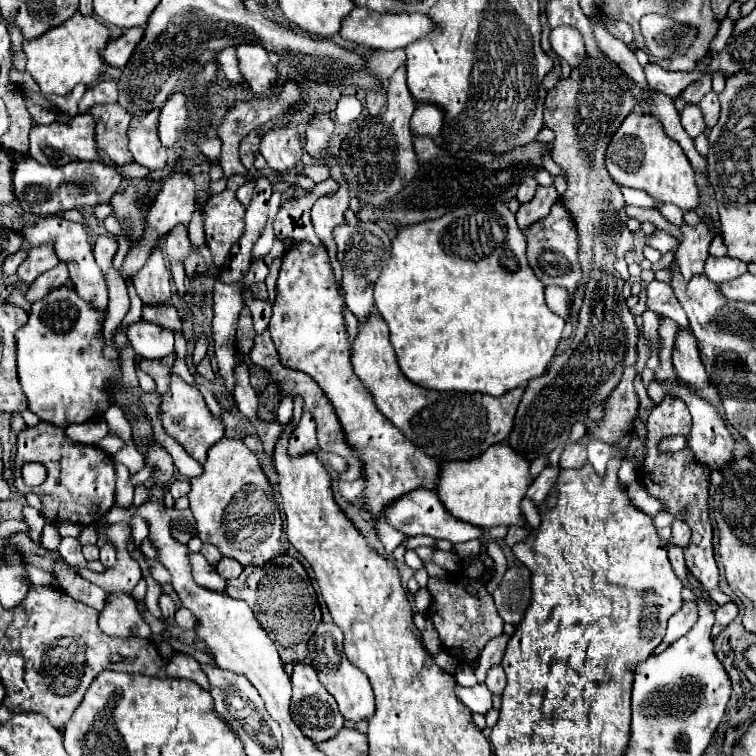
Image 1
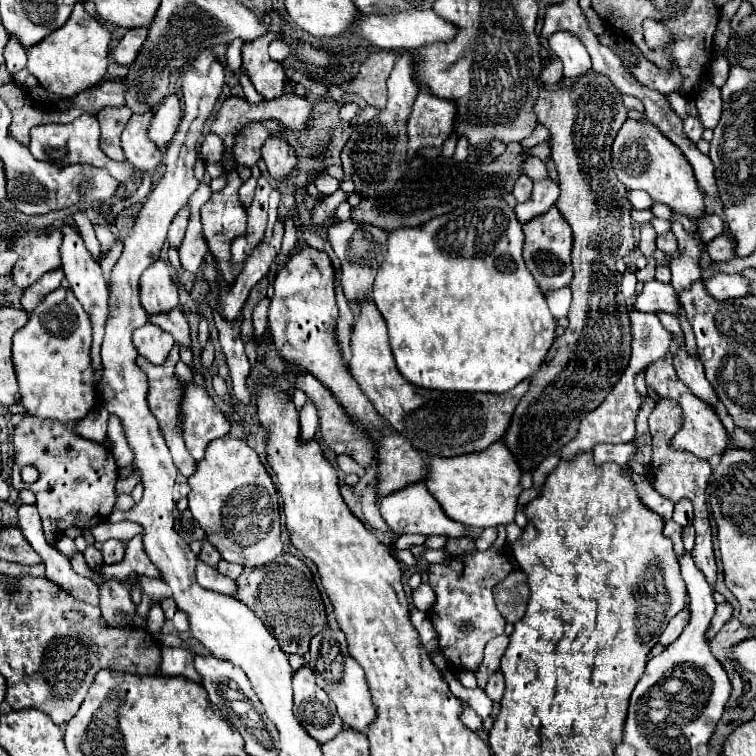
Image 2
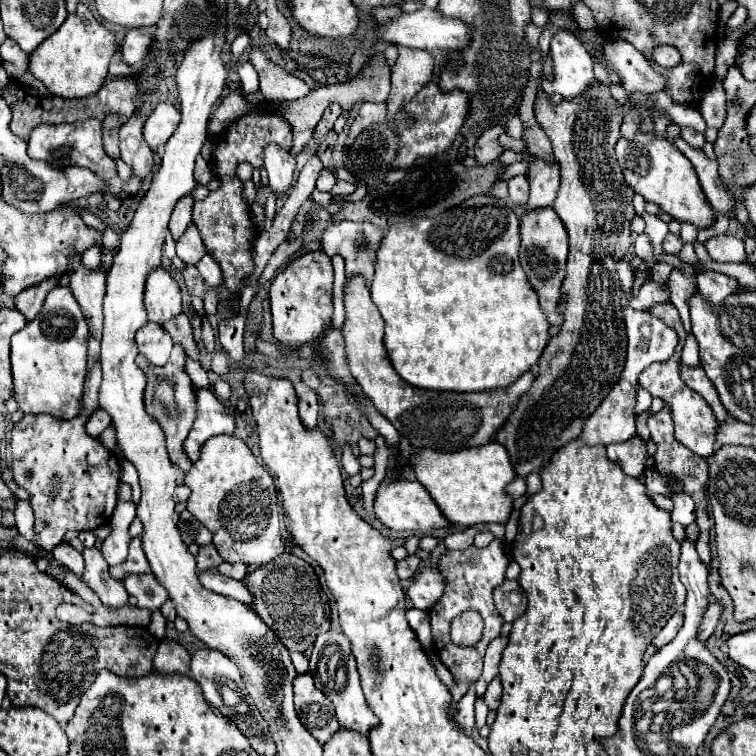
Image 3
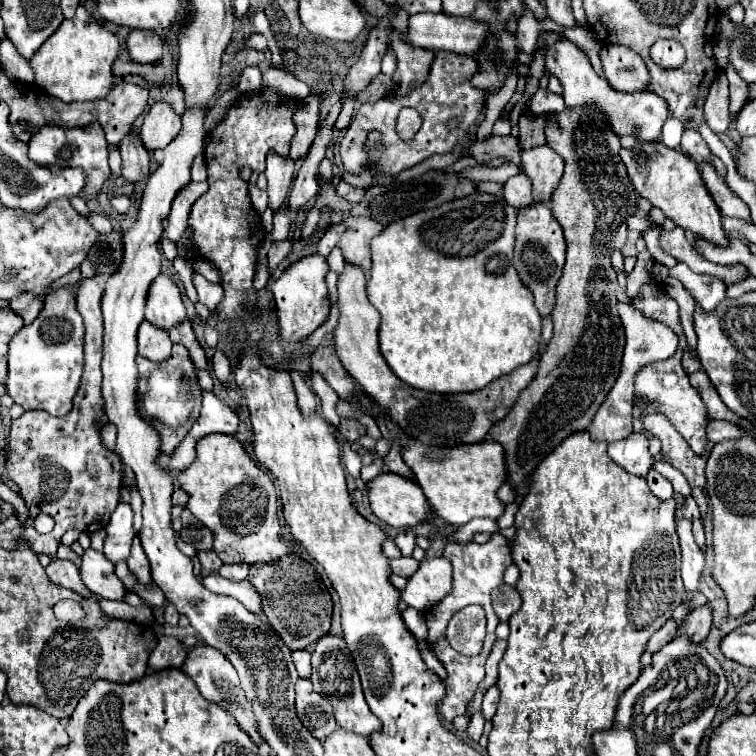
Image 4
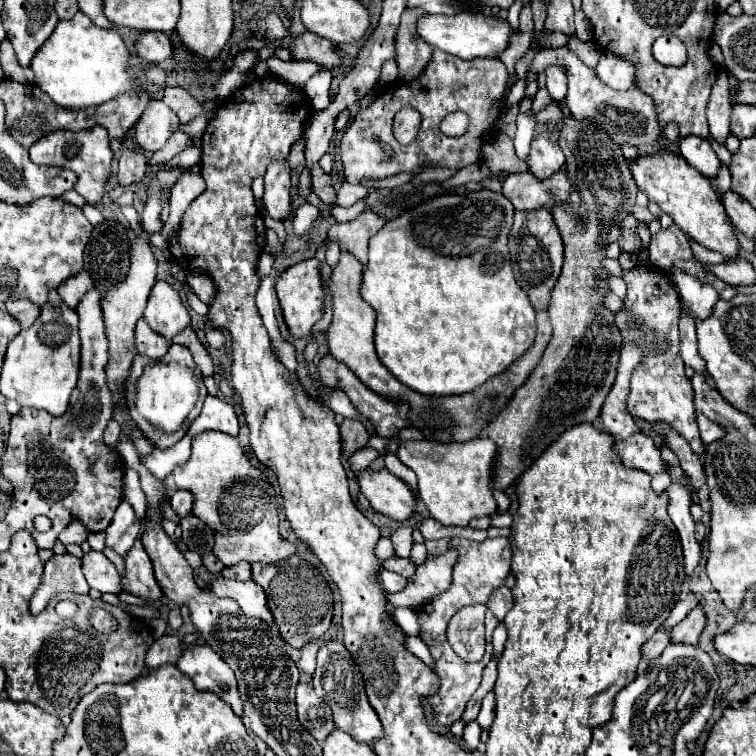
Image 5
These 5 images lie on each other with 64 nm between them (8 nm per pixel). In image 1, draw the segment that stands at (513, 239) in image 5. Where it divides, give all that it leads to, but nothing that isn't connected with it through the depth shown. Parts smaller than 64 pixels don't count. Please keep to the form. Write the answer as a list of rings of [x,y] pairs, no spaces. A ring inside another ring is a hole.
[[[556,202],[546,218],[540,222],[532,224],[532,228],[526,230],[526,240],[528,240],[528,262],[532,264],[532,270],[536,276],[546,284],[556,284],[560,288],[566,288],[570,298],[582,284],[582,272],[580,272],[580,262],[578,262],[578,230],[572,220],[572,216],[562,208],[560,202]]]

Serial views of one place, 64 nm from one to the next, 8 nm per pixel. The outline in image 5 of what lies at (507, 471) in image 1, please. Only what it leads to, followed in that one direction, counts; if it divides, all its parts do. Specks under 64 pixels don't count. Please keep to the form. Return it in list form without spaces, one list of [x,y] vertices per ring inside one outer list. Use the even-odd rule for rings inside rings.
[[[476,438],[458,444],[436,444],[434,440],[406,440],[398,446],[398,458],[416,472],[418,496],[430,516],[444,526],[468,526],[476,516],[492,516],[498,504],[492,496],[494,462],[498,446],[488,438]]]

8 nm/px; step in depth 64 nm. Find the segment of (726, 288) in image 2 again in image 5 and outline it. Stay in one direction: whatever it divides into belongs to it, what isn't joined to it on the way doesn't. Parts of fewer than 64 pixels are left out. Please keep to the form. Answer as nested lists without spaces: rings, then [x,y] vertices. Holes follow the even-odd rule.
[[[672,268],[670,278],[678,286],[684,302],[688,304],[688,312],[692,312],[692,318],[708,316],[712,312],[714,304],[720,300],[720,292],[714,286],[702,282],[700,278],[696,278],[680,268]]]

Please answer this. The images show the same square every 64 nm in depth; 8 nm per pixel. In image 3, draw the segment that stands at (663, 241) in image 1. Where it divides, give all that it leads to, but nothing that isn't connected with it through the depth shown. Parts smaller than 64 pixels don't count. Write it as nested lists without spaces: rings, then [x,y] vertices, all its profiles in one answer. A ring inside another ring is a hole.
[[[668,232],[666,238],[664,238],[664,242],[662,242],[662,250],[664,250],[666,254],[674,254],[674,256],[676,256],[676,254],[682,250],[682,240],[680,240],[676,234]]]

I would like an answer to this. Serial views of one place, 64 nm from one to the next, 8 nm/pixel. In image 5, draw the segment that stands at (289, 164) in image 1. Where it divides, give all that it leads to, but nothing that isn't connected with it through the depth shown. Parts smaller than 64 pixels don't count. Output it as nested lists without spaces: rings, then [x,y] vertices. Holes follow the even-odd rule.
[[[272,160],[264,174],[264,206],[274,220],[290,216],[290,166],[286,160]]]

